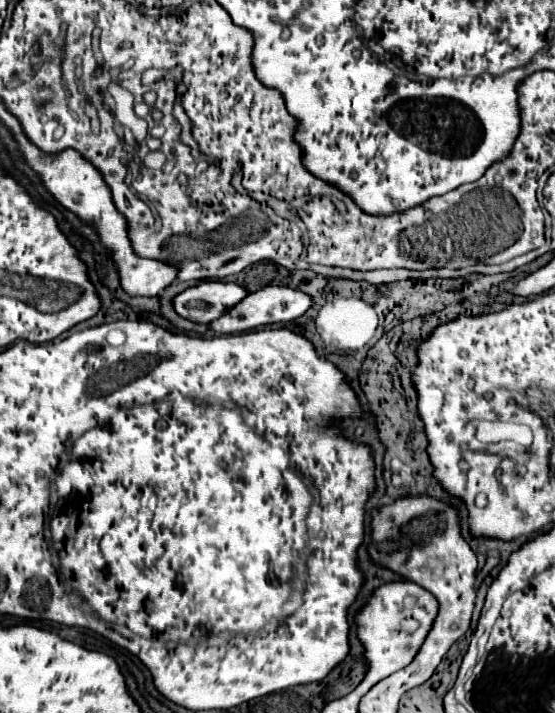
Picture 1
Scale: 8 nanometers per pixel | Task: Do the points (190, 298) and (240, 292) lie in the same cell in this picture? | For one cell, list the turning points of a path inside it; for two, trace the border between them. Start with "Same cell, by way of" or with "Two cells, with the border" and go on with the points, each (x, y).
Same cell, by way of (214, 289)

